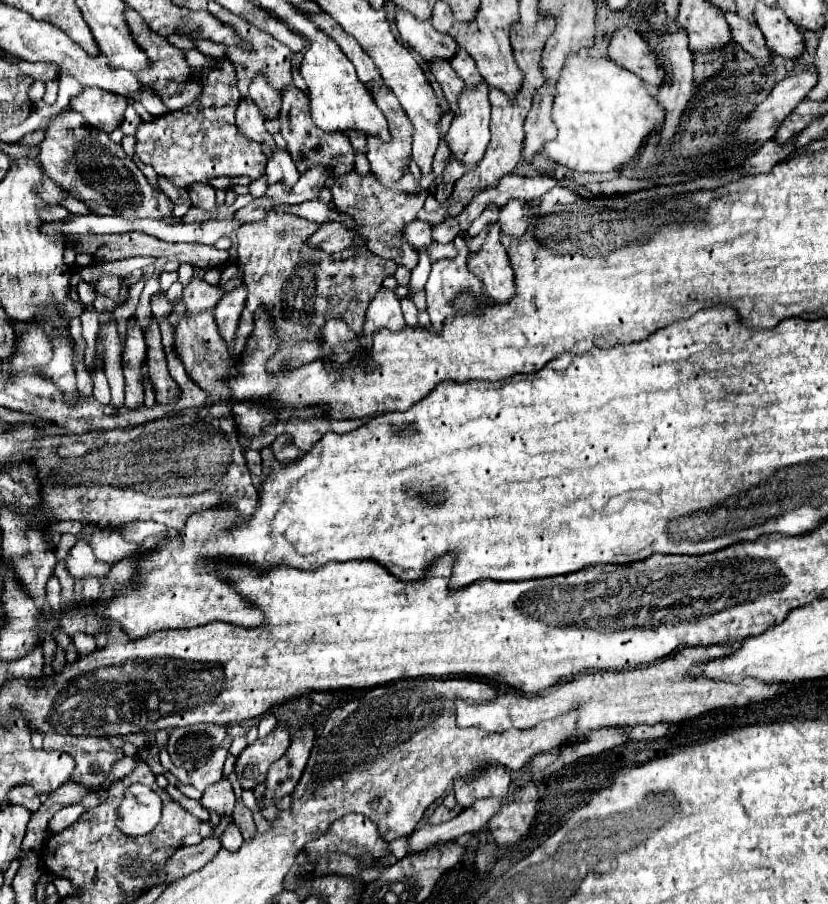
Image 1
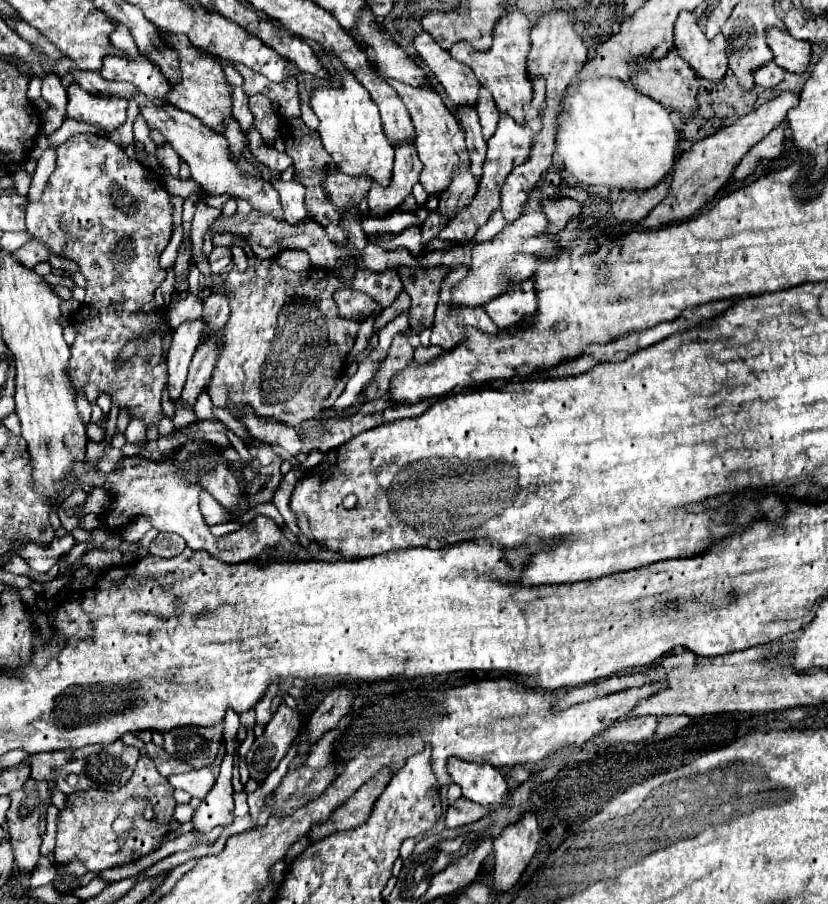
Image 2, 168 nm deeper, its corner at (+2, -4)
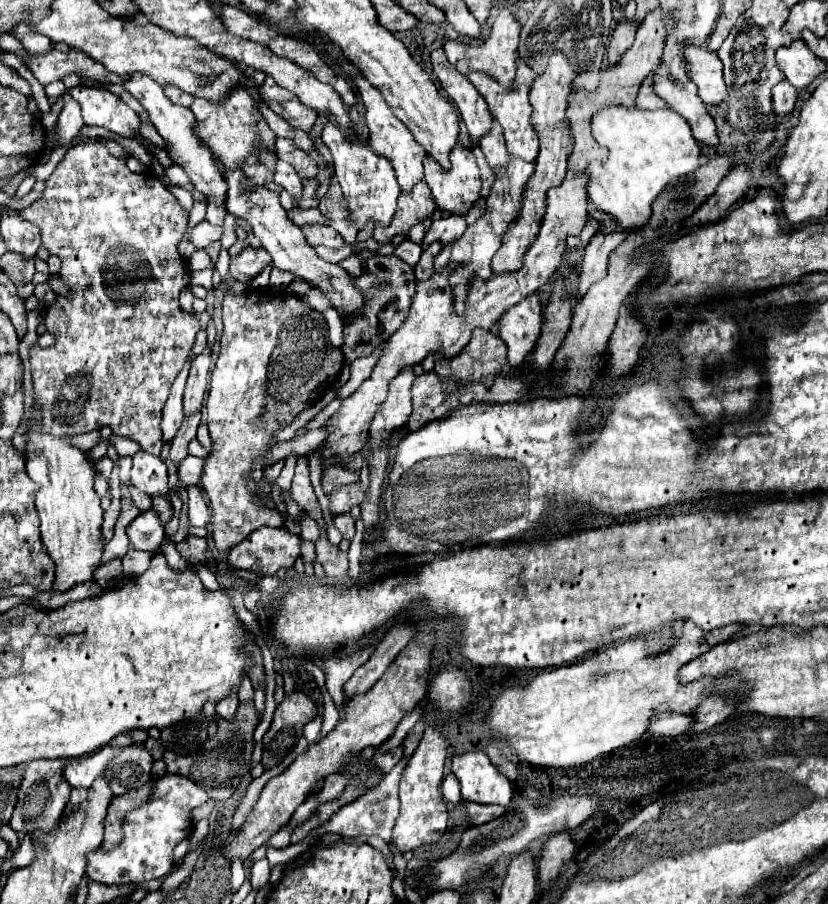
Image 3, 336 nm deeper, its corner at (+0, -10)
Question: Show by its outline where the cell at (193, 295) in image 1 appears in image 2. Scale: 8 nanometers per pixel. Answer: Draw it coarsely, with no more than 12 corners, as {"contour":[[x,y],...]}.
{"contour":[[205,318],[173,330],[167,354],[169,398],[181,396]]}

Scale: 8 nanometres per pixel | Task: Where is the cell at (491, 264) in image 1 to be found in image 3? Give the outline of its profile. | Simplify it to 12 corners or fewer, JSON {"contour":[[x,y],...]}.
{"contour":[[535,294],[501,318],[509,366],[517,368],[541,334],[543,306]]}

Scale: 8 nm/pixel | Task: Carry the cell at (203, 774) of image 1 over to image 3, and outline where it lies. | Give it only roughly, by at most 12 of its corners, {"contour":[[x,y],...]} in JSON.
{"contour":[[179,774],[155,780],[125,816],[113,850],[87,854],[87,876],[133,884],[175,870],[191,810],[209,794]]}

